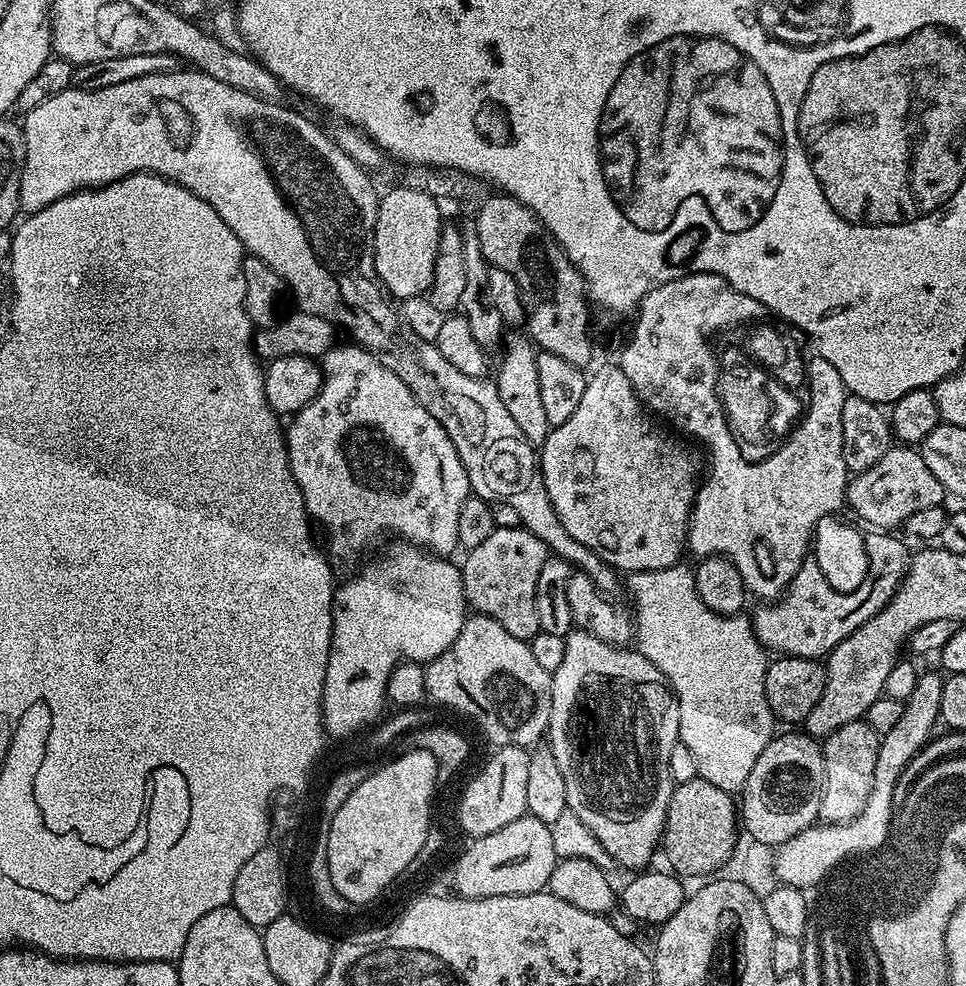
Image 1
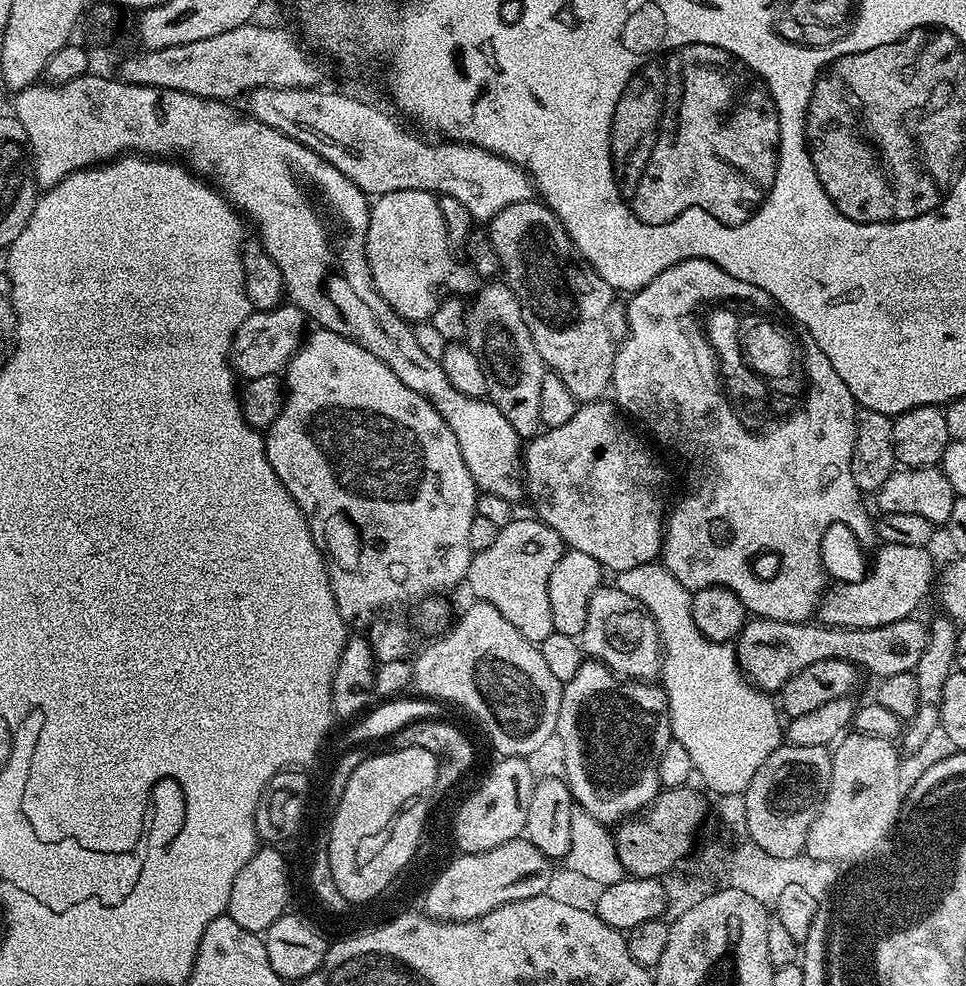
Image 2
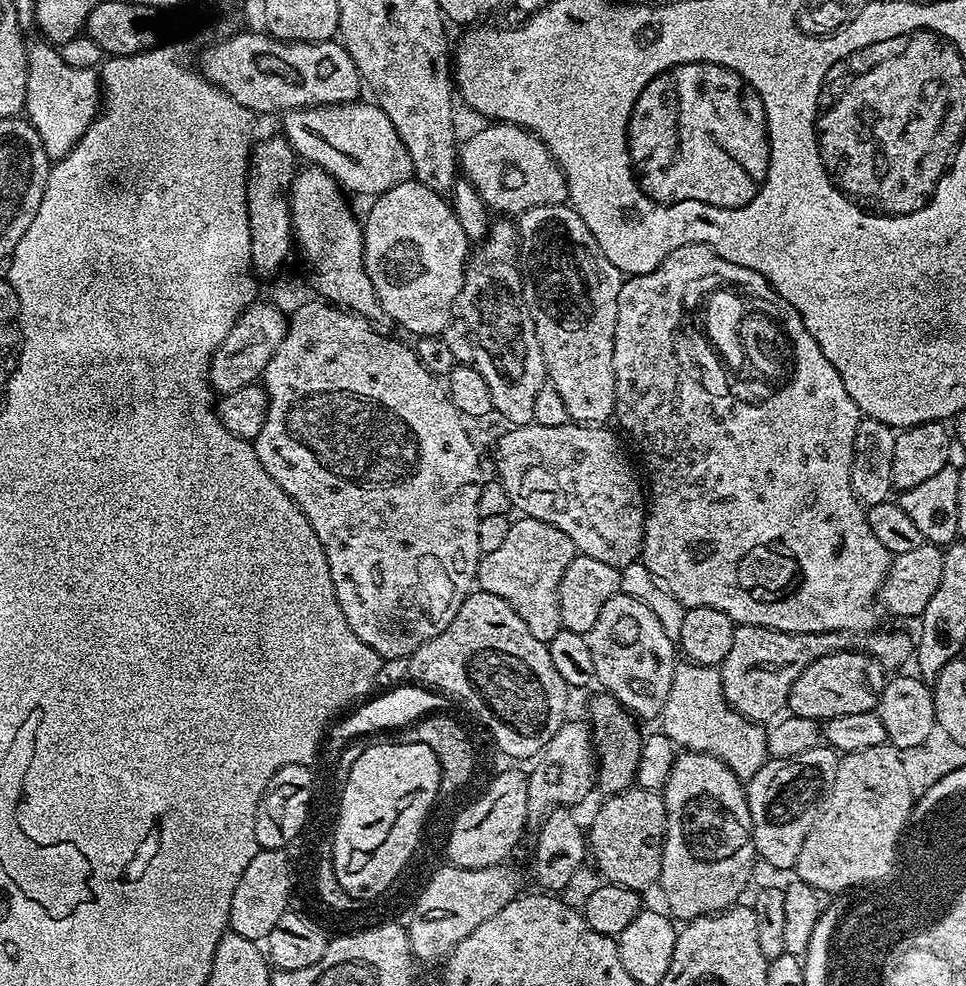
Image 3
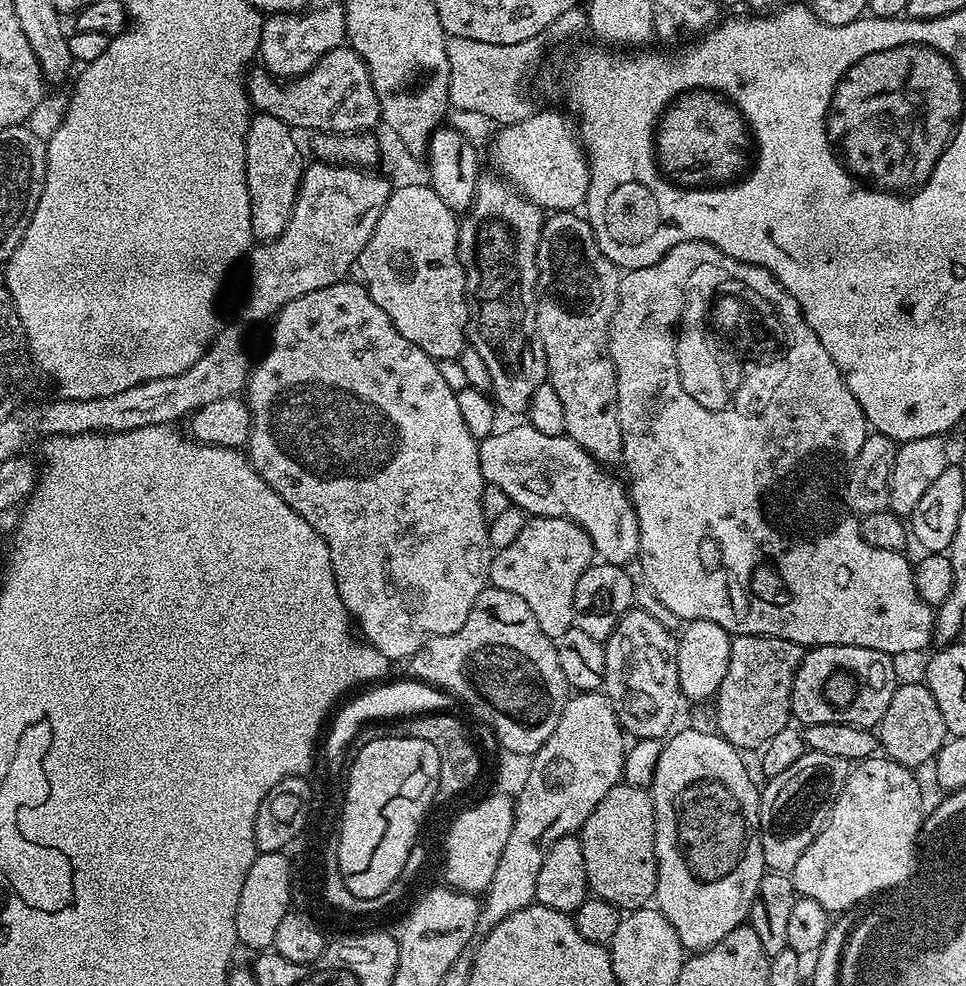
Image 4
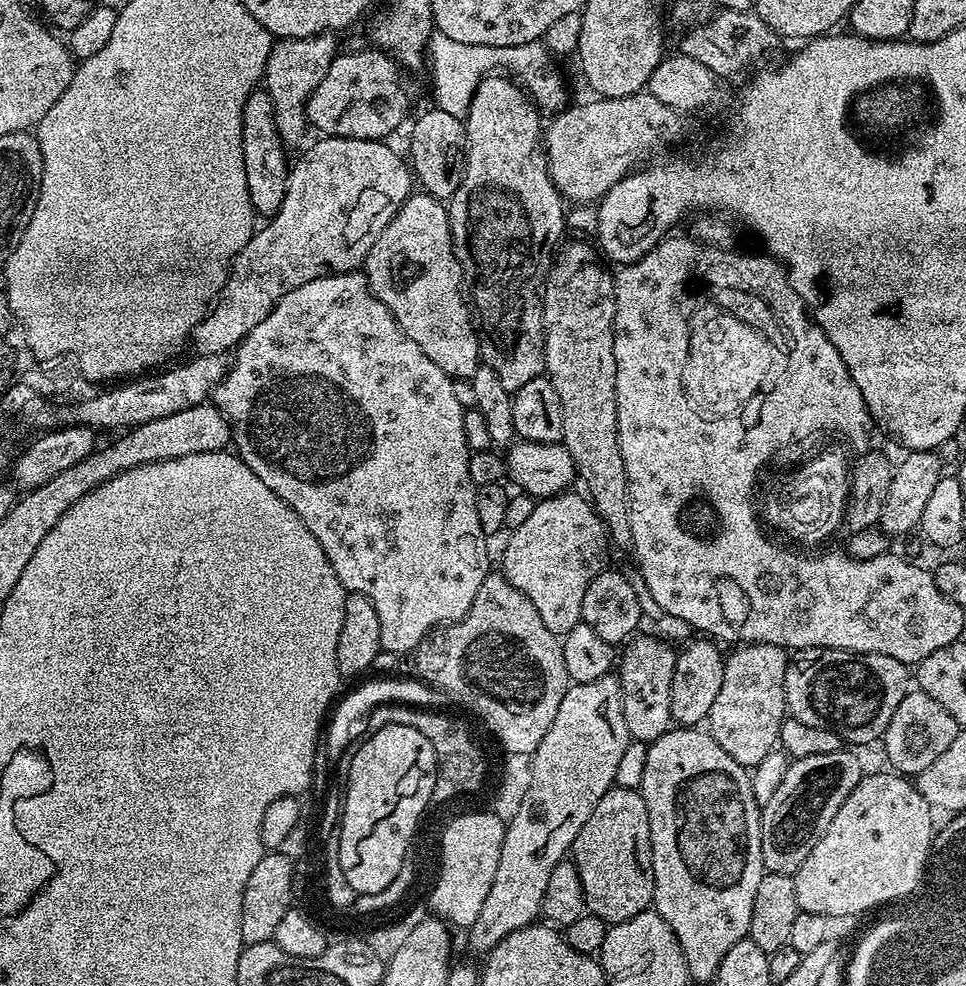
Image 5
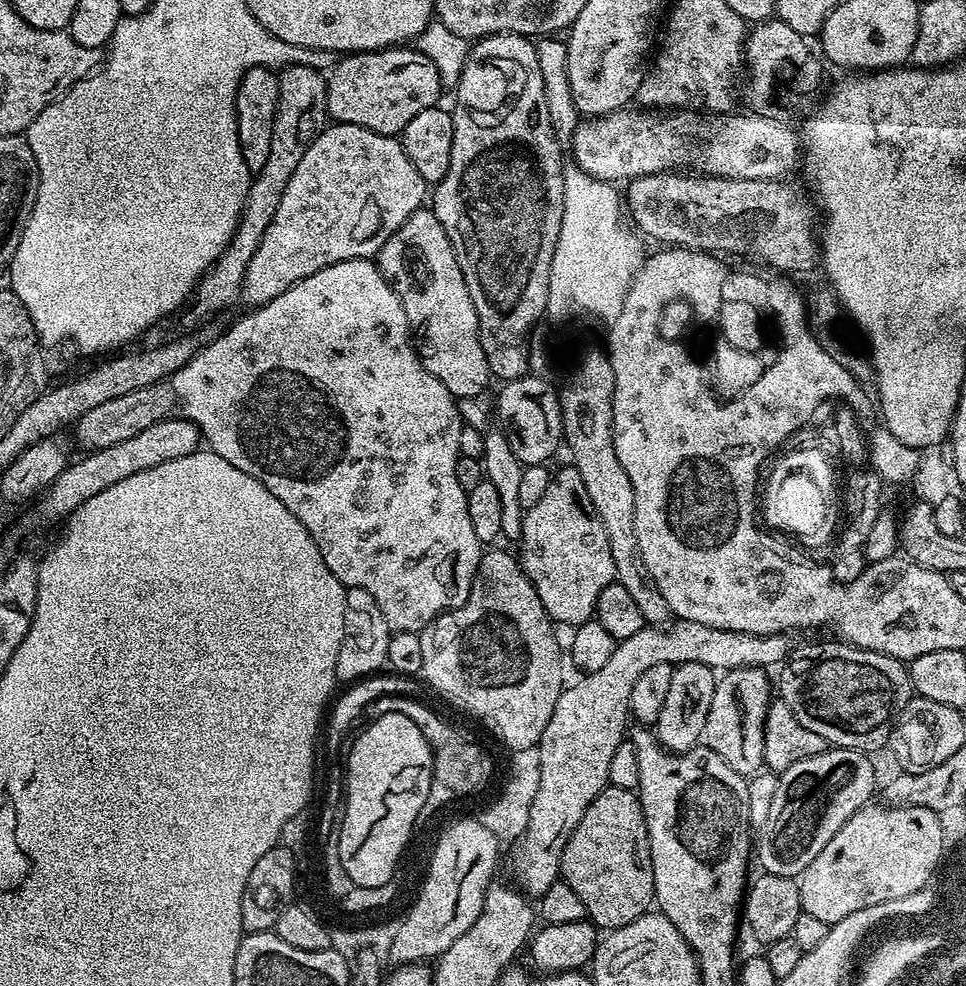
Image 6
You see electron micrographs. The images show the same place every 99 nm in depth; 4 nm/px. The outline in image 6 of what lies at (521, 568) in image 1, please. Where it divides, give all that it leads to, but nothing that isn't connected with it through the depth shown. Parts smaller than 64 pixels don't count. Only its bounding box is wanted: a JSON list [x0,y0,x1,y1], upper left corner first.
[518,466,616,626]

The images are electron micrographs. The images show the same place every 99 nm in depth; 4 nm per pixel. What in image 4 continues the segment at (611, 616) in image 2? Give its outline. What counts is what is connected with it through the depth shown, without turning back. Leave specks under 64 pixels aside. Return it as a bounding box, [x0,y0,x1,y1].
[603,606,682,740]

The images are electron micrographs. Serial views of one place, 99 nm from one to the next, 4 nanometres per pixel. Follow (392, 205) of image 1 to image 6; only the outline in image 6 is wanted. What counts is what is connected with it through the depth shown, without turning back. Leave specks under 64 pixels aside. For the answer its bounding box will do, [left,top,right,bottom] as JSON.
[378,206,493,397]

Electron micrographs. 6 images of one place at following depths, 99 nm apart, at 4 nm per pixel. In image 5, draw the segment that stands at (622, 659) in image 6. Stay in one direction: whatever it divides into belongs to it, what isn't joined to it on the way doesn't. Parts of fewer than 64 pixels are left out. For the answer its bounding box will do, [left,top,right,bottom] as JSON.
[466,680,614,953]

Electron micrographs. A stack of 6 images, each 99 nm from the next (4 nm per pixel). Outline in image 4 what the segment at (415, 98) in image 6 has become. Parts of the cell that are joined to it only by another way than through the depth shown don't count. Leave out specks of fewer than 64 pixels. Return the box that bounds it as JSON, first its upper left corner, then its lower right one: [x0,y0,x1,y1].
[246,46,381,133]

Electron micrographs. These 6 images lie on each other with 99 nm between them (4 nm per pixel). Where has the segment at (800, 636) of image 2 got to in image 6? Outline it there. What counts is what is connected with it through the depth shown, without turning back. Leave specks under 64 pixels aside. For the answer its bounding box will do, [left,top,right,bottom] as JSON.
[703,668,774,778]

